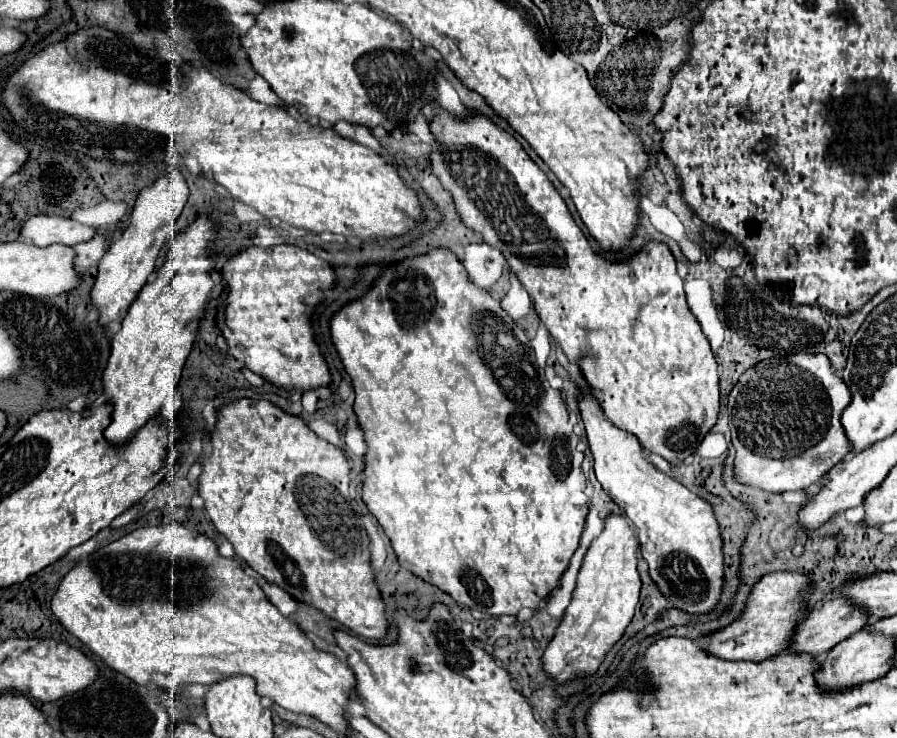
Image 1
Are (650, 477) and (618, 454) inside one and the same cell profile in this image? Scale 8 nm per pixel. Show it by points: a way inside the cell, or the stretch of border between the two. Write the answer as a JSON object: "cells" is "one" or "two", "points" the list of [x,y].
{"cells":"one","points":[[639,474]]}

